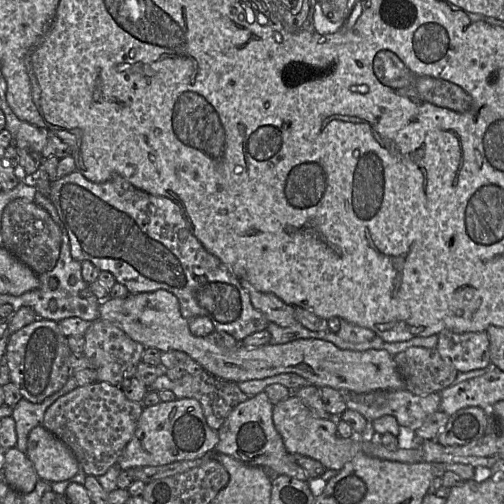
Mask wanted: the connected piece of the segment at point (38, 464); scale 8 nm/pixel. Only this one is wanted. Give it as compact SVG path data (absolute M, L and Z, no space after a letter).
M43 425L34 427L27 440L26 456L38 478L49 483L70 479L80 470L72 451Z

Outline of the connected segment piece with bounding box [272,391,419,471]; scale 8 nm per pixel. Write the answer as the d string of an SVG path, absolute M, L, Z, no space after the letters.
M293 391L290 392L288 398L274 405L272 418L274 426L281 435L284 446L289 453L298 453L316 459L327 469L341 470L358 453L364 453L382 460L419 462L419 450L399 447L390 450L377 441L377 436L370 438L368 431L362 435L352 435L350 438L341 437L337 432L335 420L314 416L302 401L293 394Z

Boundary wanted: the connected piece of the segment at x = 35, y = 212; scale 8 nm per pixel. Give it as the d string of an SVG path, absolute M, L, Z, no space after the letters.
M18 198L11 201L2 214L4 246L37 275L51 271L58 261L62 235L50 214L34 201Z

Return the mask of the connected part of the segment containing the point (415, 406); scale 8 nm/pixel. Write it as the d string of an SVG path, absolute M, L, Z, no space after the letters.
M406 389L384 390L388 392L388 400L383 405L370 406L353 402L346 393L341 393L347 408L356 410L370 423L384 415L394 416L400 426L416 430L434 412L440 410L441 396L439 392L416 395Z

